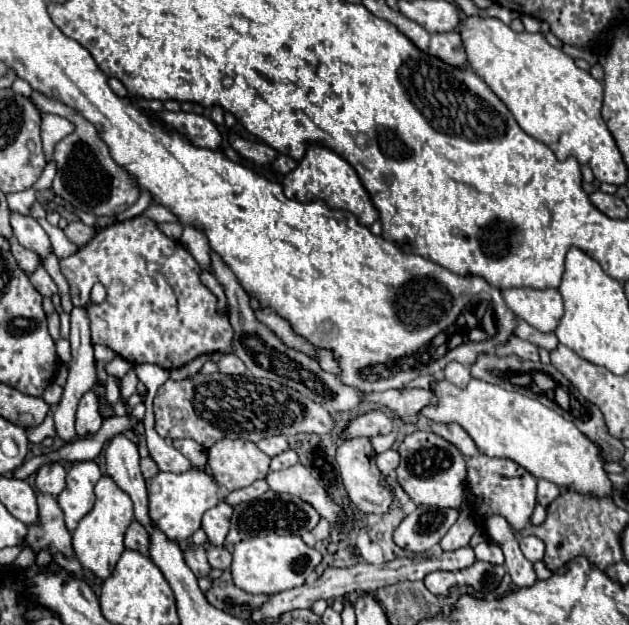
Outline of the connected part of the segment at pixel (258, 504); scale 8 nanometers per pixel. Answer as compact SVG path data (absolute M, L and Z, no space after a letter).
M267 491L259 499L251 503L239 503L233 507L233 519L231 519L231 529L225 539L225 547L235 545L243 539L257 537L257 535L267 535L267 533L277 533L277 535L301 535L303 531L311 531L319 523L321 515L303 499L287 495L287 493L275 493Z

